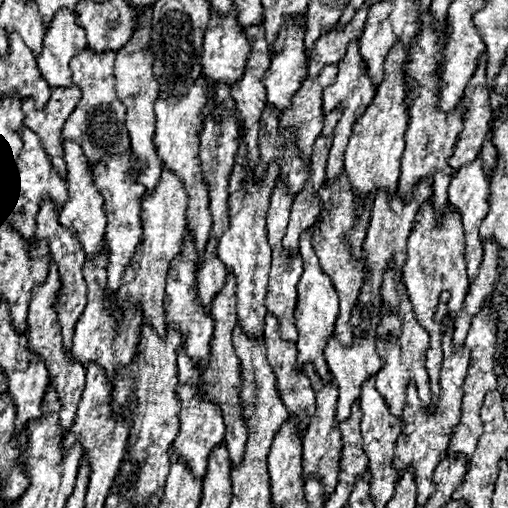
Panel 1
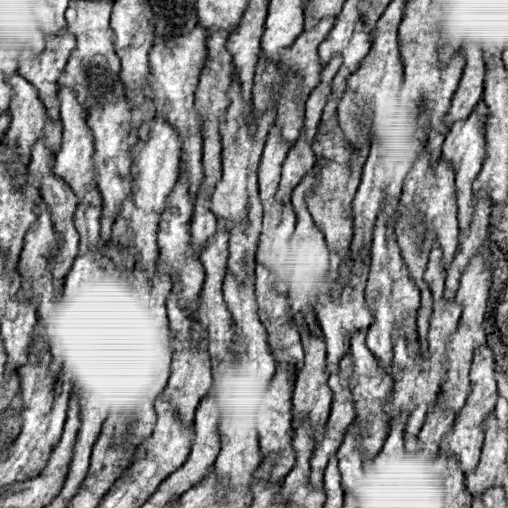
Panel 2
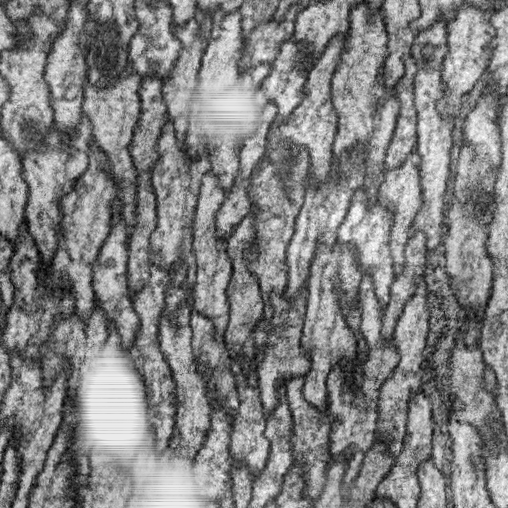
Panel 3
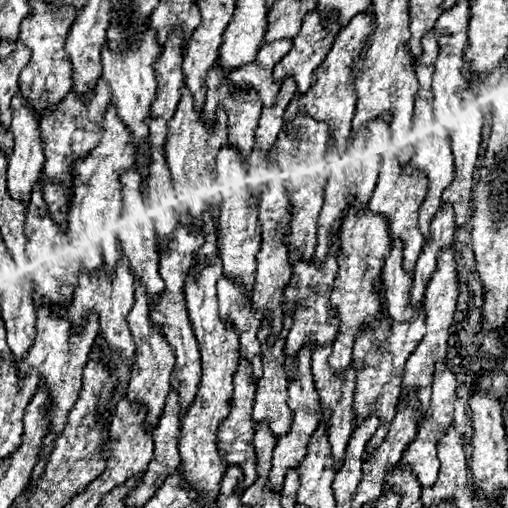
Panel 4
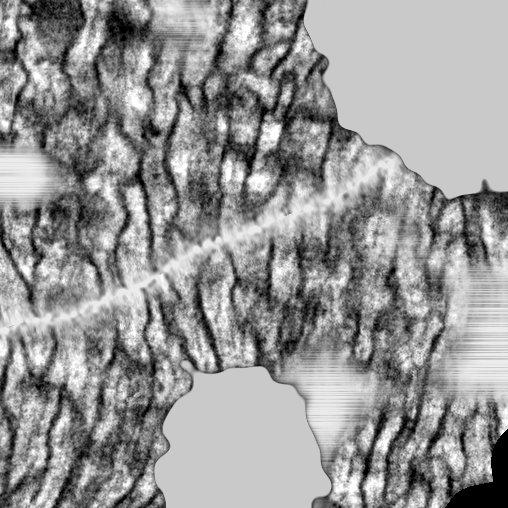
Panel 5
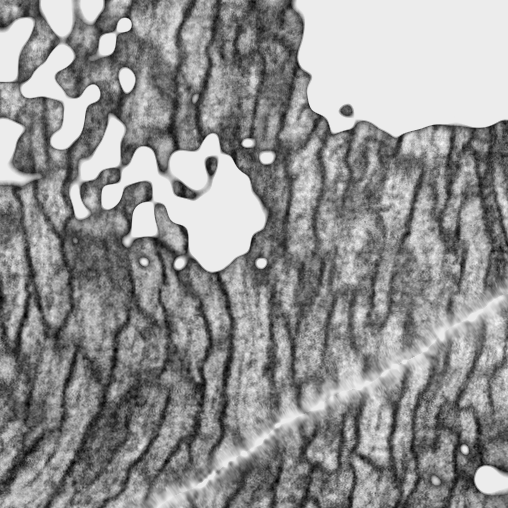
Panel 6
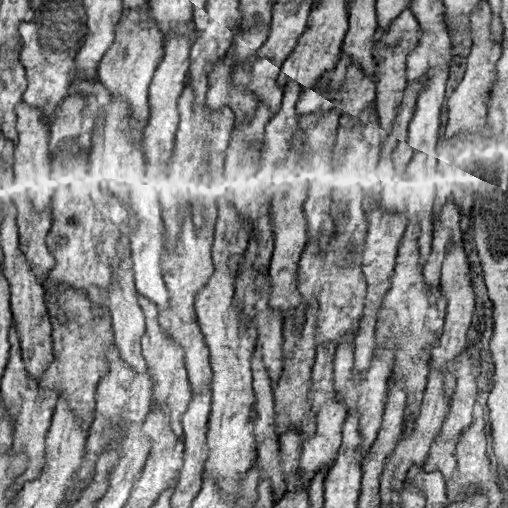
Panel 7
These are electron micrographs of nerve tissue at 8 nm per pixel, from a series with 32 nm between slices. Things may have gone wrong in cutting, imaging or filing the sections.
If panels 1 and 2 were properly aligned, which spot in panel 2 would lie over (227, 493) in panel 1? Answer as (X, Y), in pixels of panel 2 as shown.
(214, 446)

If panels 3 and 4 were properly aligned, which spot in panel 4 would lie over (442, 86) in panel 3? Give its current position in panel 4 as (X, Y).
(461, 71)

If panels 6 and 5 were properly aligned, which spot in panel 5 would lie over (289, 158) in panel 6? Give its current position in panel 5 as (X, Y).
(257, 205)

